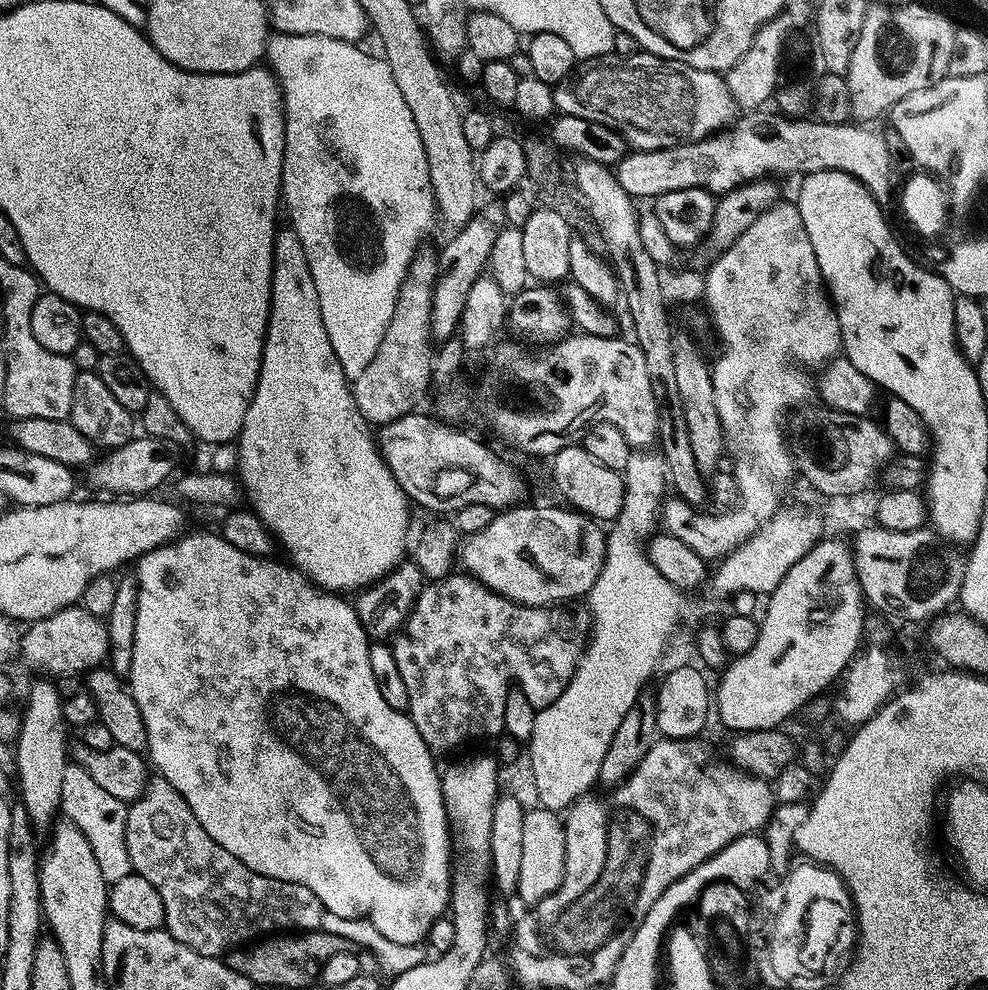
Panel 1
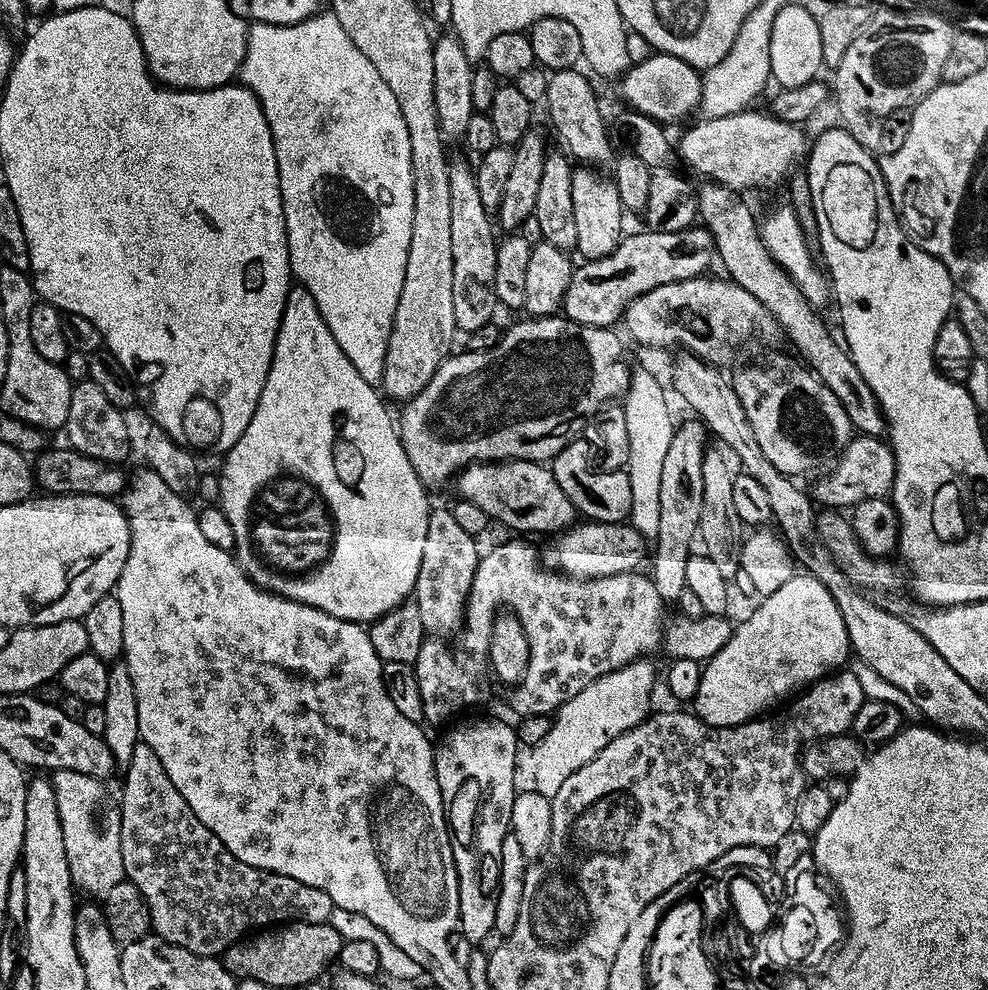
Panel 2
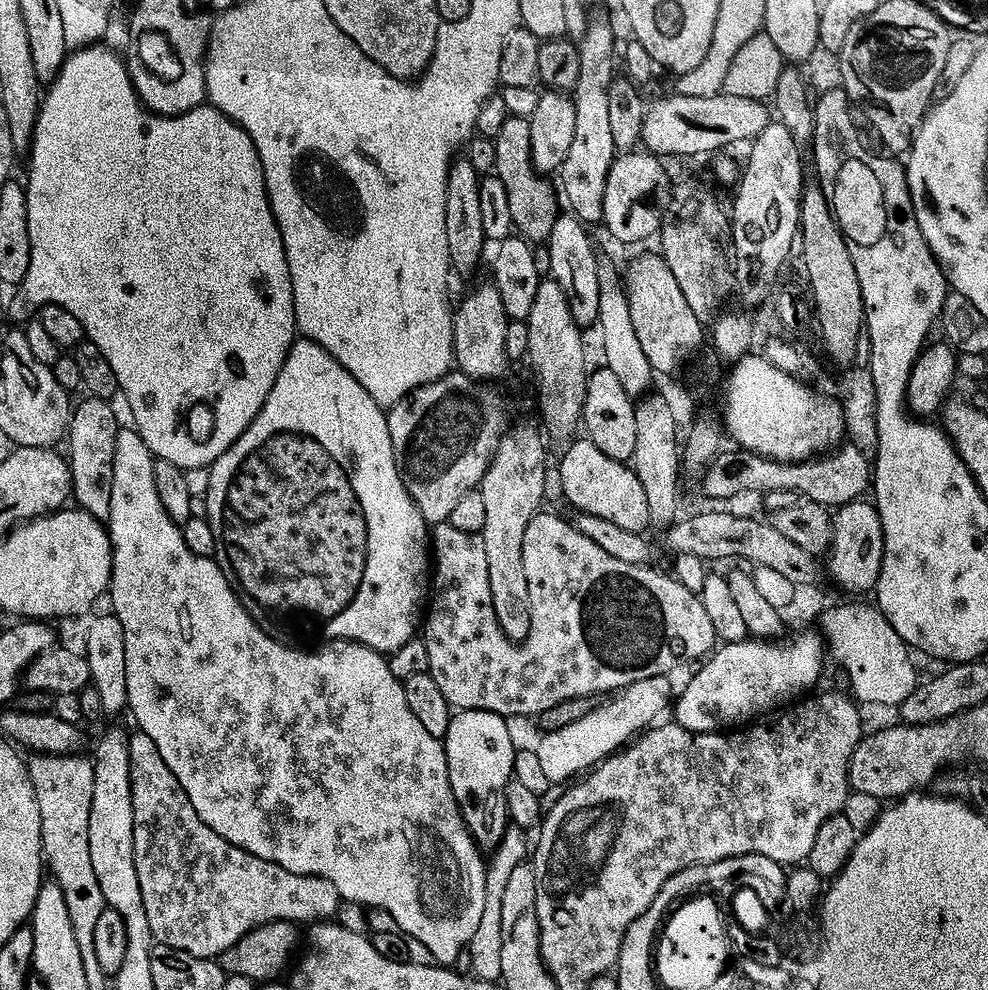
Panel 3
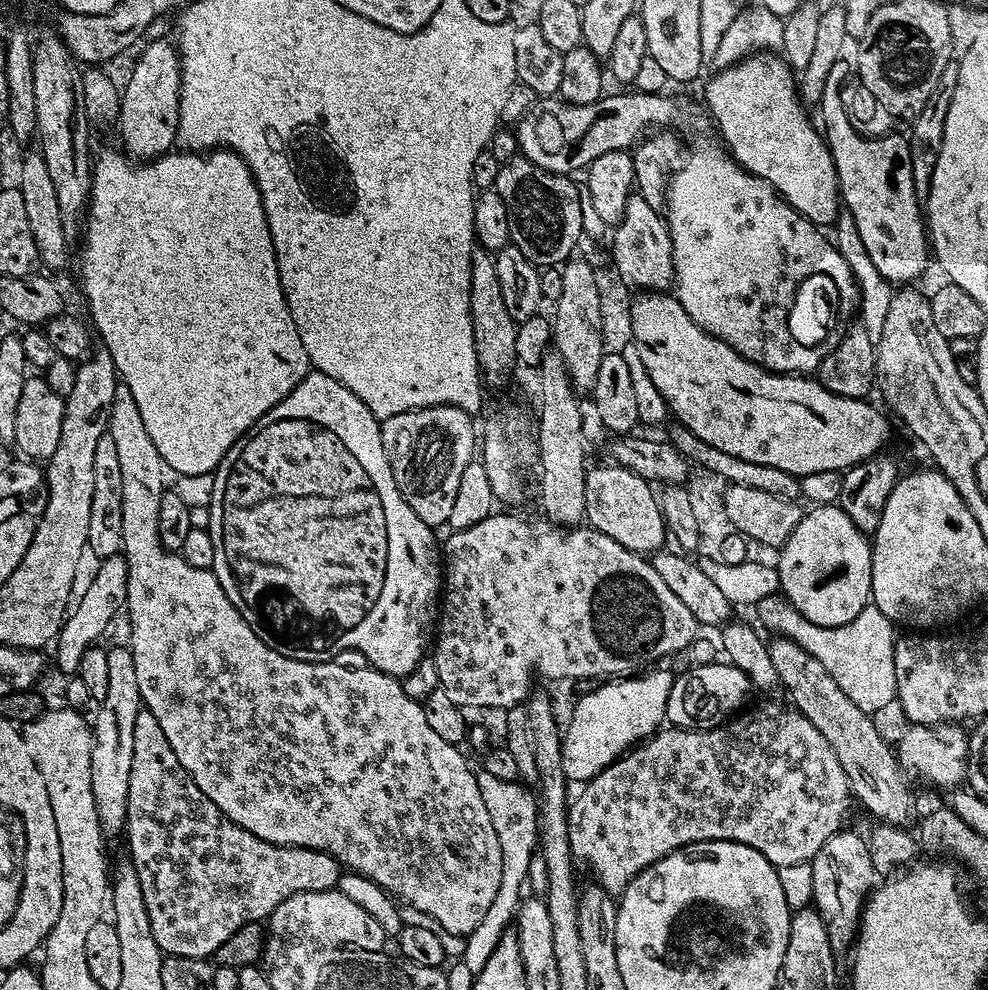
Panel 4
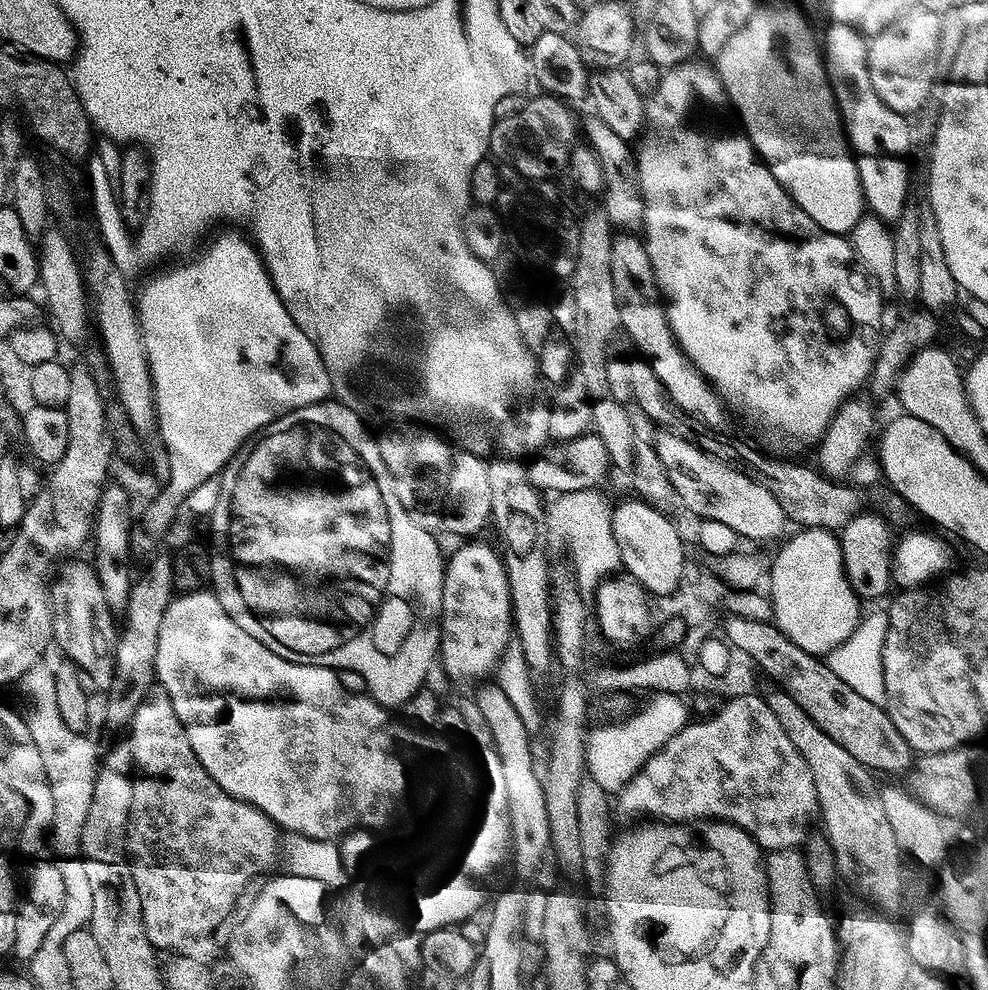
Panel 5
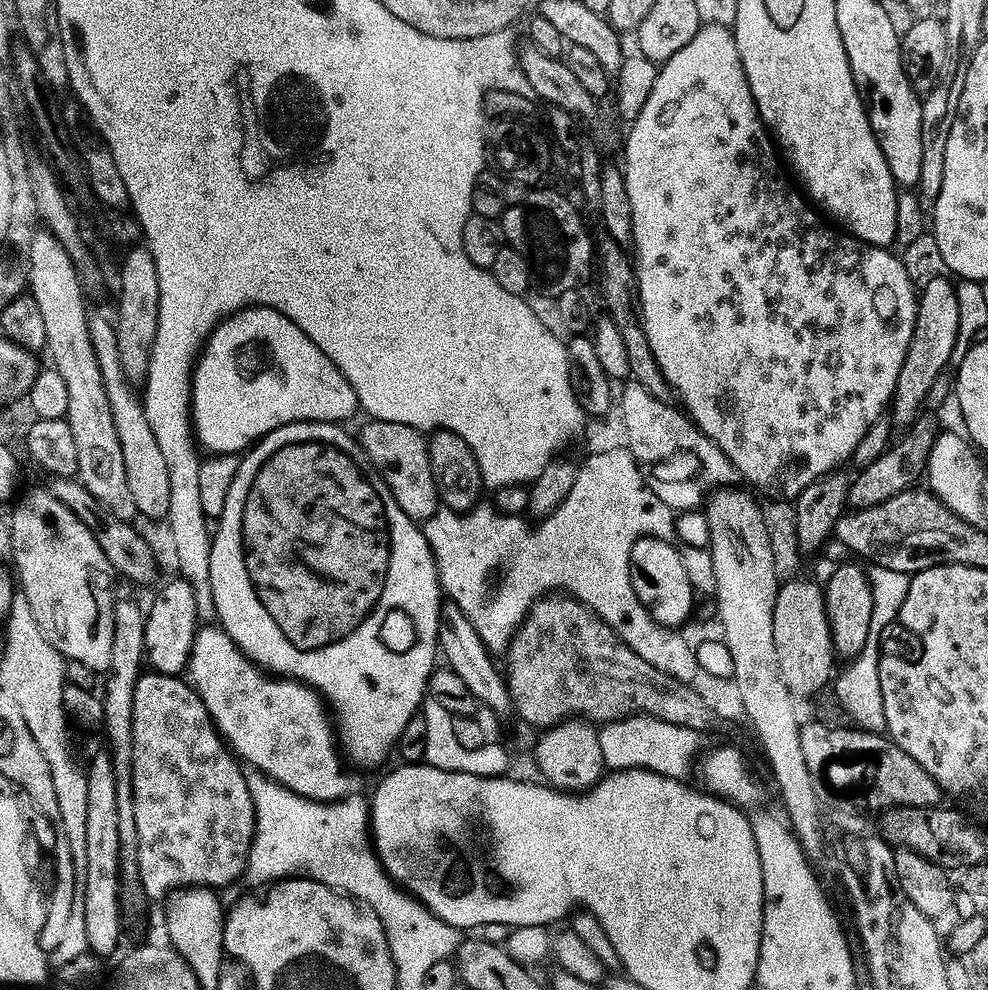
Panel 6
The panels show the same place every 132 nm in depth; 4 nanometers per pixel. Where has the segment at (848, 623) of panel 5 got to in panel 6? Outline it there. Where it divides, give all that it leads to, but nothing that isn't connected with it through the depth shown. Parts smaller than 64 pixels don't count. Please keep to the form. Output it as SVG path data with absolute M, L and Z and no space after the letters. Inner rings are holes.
M795 578L783 581L777 587L776 601L774 602L774 650L778 650L778 670L782 670L782 682L786 682L793 697L812 696L815 692L822 691L827 684L829 687L834 676L834 671L832 672L834 649L832 631L824 609L824 594L819 583L815 584L812 580Z

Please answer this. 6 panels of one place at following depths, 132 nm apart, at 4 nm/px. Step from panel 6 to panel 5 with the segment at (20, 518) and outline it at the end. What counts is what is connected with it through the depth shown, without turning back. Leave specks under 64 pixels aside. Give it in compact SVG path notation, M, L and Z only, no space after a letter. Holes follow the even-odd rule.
M64 562L59 565L58 571L55 573L54 579L51 581L50 587L48 589L48 606L52 611L52 640L58 647L64 651L63 655L67 659L71 660L73 664L76 665L80 671L90 674L90 679L94 681L94 686L97 690L107 690L112 684L112 679L114 678L114 662L116 661L116 641L118 639L118 624L114 621L114 614L106 606L106 598L102 598L102 586L98 582L96 577L96 569L91 563L88 564L68 564L72 562Z

